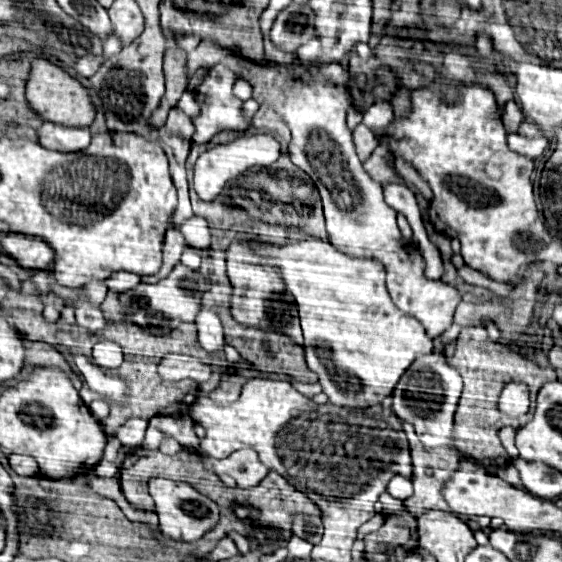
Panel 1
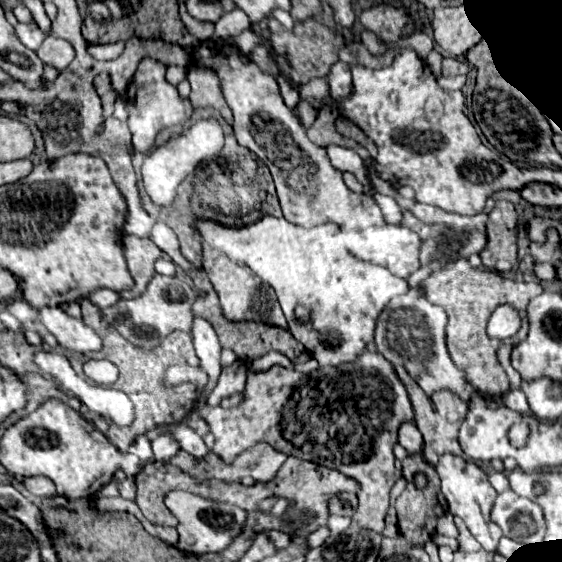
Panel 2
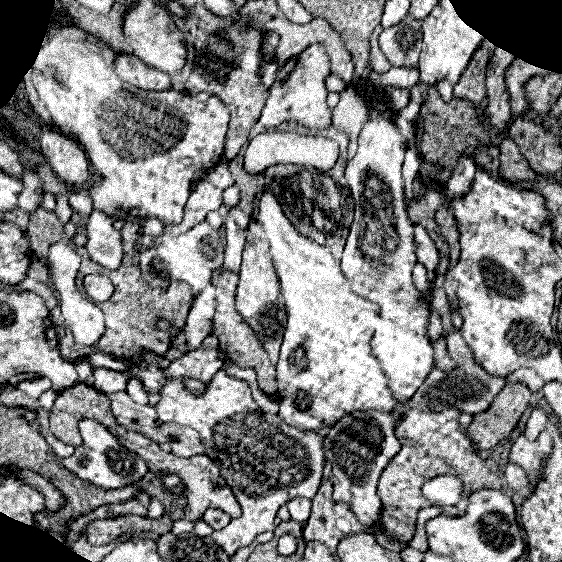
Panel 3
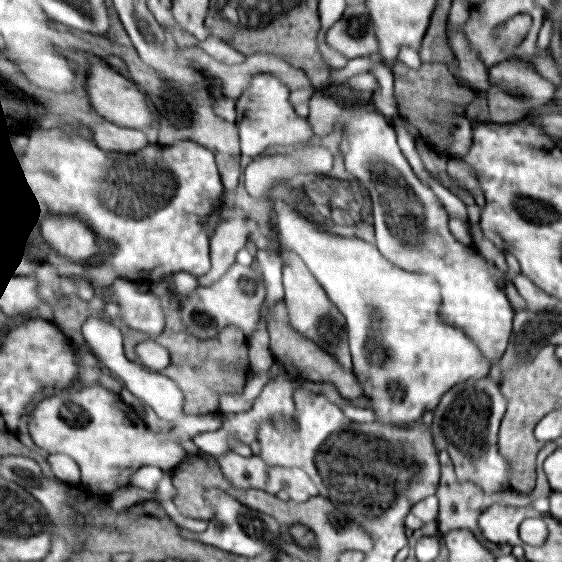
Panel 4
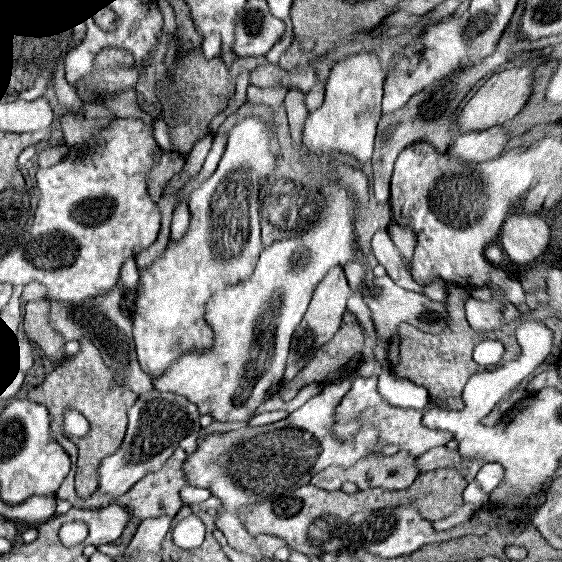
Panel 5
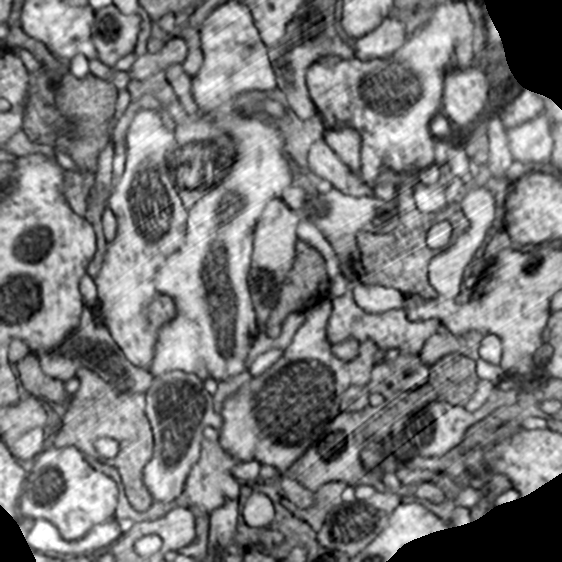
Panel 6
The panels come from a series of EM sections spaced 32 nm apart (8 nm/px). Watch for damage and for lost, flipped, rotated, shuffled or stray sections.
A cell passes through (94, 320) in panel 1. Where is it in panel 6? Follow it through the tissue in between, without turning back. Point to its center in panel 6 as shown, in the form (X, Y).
(428, 201)

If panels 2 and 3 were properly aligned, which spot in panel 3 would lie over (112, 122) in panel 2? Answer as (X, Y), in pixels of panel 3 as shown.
(257, 85)

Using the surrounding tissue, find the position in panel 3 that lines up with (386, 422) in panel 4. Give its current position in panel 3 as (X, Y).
(288, 420)

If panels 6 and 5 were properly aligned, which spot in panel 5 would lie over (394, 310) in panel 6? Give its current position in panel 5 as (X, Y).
(413, 408)

